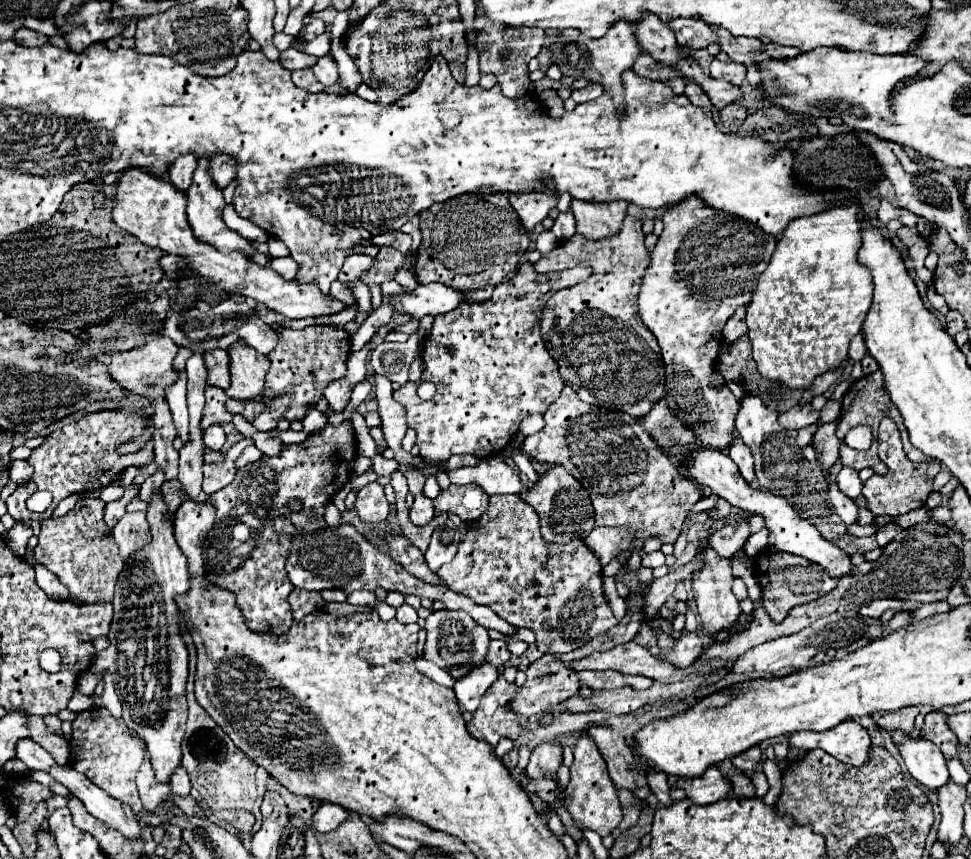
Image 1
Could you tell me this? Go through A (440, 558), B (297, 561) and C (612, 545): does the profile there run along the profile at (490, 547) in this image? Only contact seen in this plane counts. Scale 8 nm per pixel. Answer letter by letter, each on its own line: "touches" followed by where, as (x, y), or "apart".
A: touches (454, 556)
B: touches (480, 604)
C: touches (592, 552)

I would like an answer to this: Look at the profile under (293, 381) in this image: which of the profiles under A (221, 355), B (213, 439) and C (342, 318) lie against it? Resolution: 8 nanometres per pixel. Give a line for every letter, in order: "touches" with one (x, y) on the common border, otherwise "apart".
A: touches (217, 386)
B: touches (213, 424)
C: touches (336, 326)

